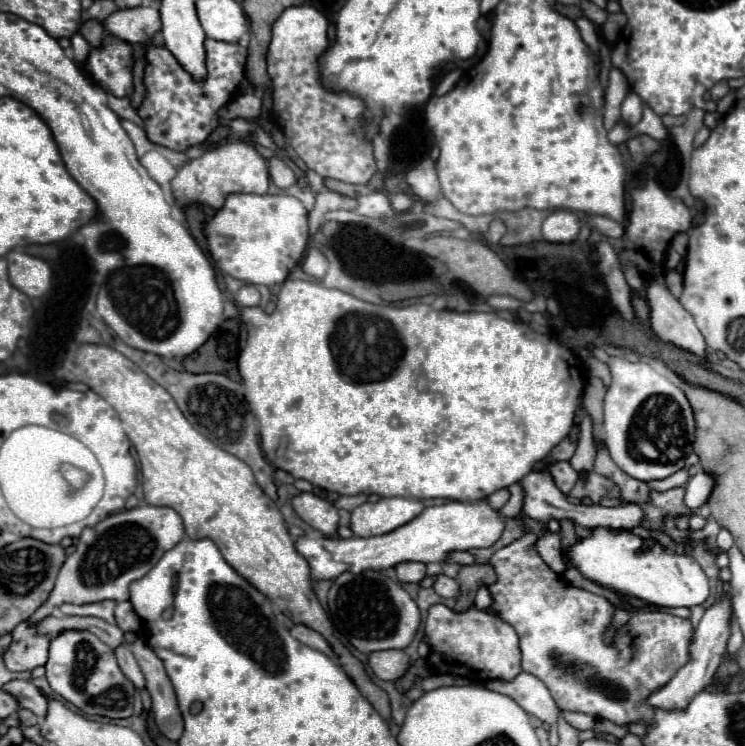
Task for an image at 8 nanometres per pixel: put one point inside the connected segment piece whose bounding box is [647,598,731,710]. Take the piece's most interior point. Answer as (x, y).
(707, 649)

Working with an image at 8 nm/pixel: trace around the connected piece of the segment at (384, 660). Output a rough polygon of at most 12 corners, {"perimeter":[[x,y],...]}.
{"perimeter":[[403,650],[369,654],[369,666],[381,680],[397,680],[409,666]]}

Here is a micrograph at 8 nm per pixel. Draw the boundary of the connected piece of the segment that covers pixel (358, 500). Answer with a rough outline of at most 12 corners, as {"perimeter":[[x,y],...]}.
{"perimeter":[[365,494],[339,496],[337,508],[353,510],[367,502]]}

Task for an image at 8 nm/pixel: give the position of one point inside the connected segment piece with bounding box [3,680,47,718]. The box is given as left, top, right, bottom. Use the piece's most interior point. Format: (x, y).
(23, 691)

